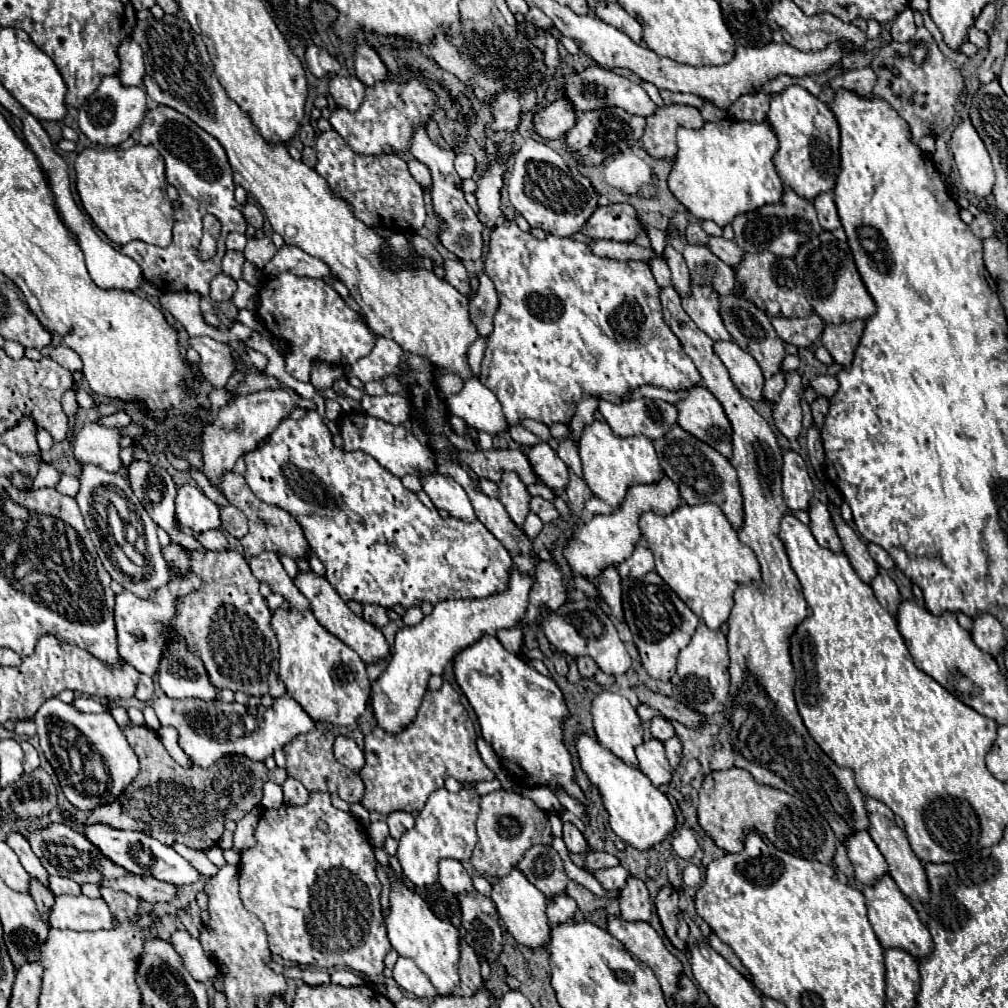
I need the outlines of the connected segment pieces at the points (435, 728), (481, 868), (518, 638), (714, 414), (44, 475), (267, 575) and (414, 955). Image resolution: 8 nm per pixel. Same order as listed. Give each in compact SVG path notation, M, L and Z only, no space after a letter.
M447 681L439 691L427 691L417 719L405 731L391 735L375 727L365 737L365 767L359 773L365 783L361 805L381 815L393 811L411 813L421 811L427 797L435 789L441 789L449 777L463 785L473 781L493 781L495 775L479 757L475 739L475 727L461 705L457 691Z
M491 791L479 801L479 819L477 819L477 835L479 841L471 855L471 867L485 877L501 879L509 875L523 853L533 845L551 845L551 823L545 811L541 811L531 799L507 791Z
M513 627L513 629L499 629L499 631L497 631L497 639L503 643L503 647L505 647L507 651L519 653L523 635L521 635L521 629L519 629L519 627Z
M695 387L687 395L687 399L675 403L679 411L677 423L691 433L693 437L705 441L715 451L725 455L727 459L733 453L731 445L731 423L721 407L721 403L713 397L713 393L705 387Z
M45 463L45 465L41 465L41 469L39 469L37 477L33 479L33 485L31 485L31 489L55 487L55 485L57 485L57 481L59 481L59 477L61 477L61 473L59 473L59 471L57 471L53 465Z
M265 551L257 557L251 557L249 559L249 569L253 573L253 577L261 583L267 583L271 587L273 593L279 593L283 595L293 607L305 611L309 609L309 601L307 597L295 587L293 579L285 573L279 557L271 551Z
M387 869L387 877L391 879L391 897L389 897L391 911L385 919L385 925L387 925L387 933L389 933L393 949L397 949L401 957L413 959L415 965L431 979L439 995L451 995L459 981L457 977L457 961L461 955L459 931L449 921L437 919L427 907L427 903L417 893L405 887L397 871Z

